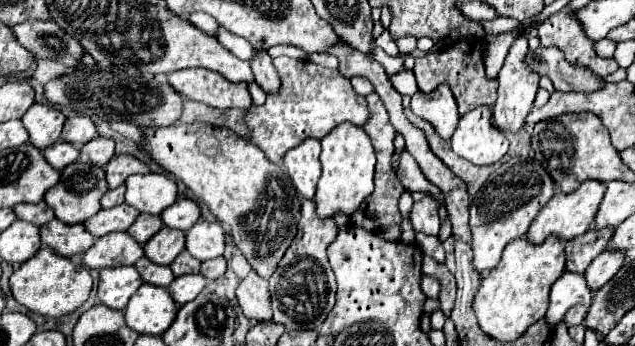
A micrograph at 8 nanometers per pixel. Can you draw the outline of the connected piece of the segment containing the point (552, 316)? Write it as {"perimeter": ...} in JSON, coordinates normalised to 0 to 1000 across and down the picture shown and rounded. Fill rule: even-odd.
{"perimeter":[[[890,783],[868,829],[868,864],[865,893],[858,905],[858,922],[865,939],[877,939],[887,910],[906,887],[906,882],[931,882],[931,841],[921,818],[918,789],[899,789]]]}

